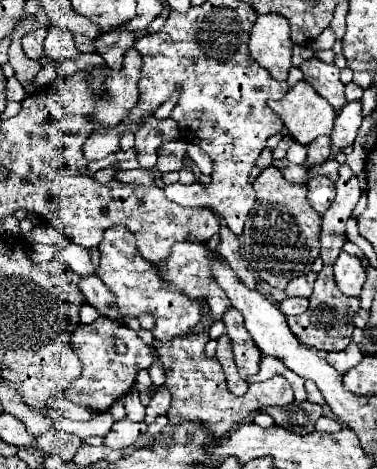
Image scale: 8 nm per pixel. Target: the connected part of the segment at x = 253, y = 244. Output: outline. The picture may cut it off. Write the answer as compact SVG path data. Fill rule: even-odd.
M274 166L258 174L254 190L256 208L250 212L244 234L240 236L240 256L254 276L258 274L260 280L284 290L292 278L308 274L312 262L320 254L320 214L308 204L306 186L288 184Z

